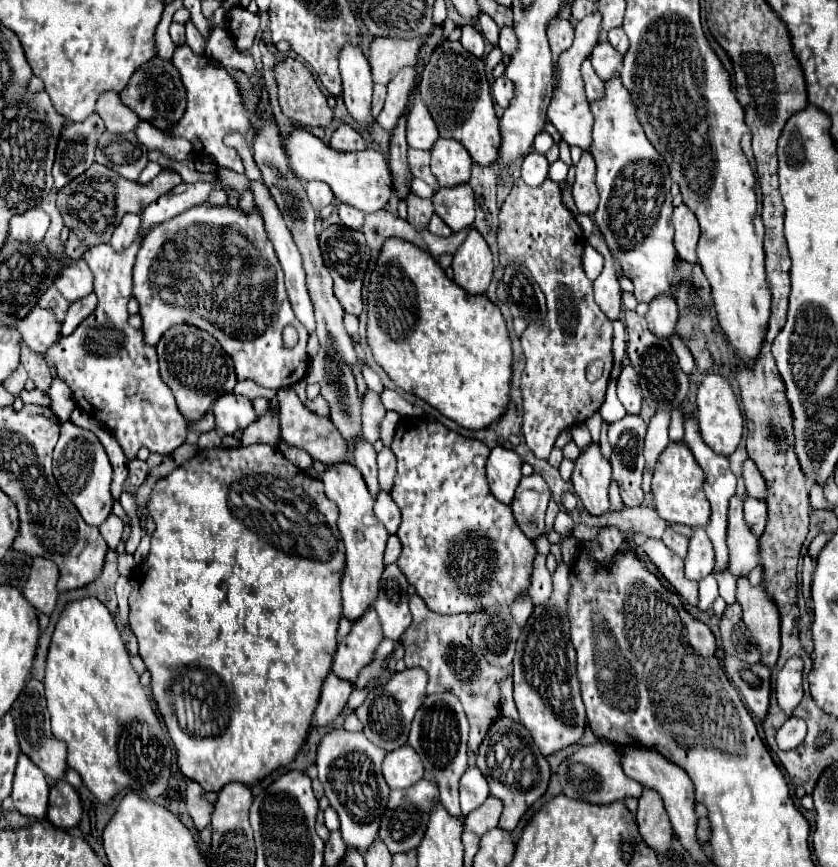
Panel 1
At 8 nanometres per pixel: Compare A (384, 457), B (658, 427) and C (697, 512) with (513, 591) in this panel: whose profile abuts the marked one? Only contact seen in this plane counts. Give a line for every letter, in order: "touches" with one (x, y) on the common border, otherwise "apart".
A: touches (395, 467)
B: apart
C: apart

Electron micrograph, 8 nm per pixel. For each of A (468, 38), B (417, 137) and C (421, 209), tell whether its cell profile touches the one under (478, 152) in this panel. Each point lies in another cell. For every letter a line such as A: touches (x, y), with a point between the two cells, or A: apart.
A: touches (468, 51)
B: touches (430, 115)
C: apart

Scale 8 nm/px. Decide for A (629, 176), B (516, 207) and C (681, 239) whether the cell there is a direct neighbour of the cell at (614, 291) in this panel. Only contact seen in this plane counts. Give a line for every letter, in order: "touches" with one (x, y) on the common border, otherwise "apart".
A: touches (609, 250)
B: touches (598, 305)
C: apart

